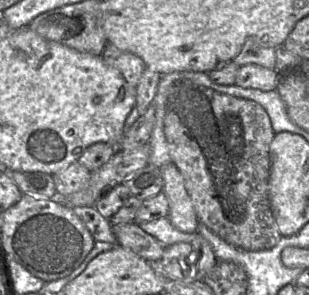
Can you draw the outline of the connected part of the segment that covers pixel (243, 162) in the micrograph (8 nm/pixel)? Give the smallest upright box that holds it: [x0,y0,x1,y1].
[155,71,281,251]

